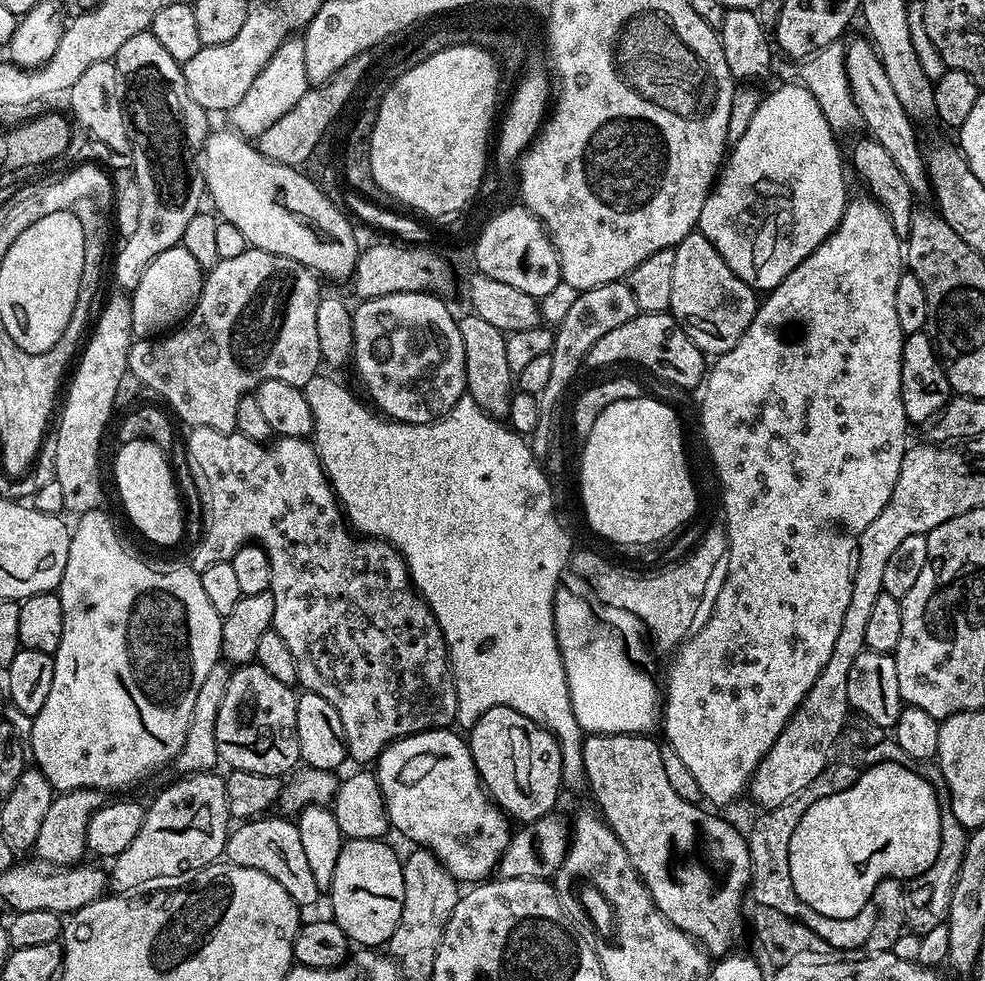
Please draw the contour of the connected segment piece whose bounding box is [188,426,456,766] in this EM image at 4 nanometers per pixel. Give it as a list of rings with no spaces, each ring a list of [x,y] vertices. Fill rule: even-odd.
[[[202,426],[201,428],[192,428],[188,436],[188,468],[192,471],[192,484],[196,487],[196,492],[200,495],[200,508],[204,511],[204,537],[200,540],[200,545],[196,548],[196,553],[193,554],[190,560],[190,567],[198,573],[206,570],[208,564],[214,562],[222,562],[223,560],[231,560],[232,555],[240,549],[243,544],[258,544],[266,550],[266,554],[270,558],[270,589],[274,598],[274,618],[272,619],[272,628],[280,635],[282,642],[286,642],[286,646],[290,649],[290,654],[294,654],[294,666],[296,667],[296,679],[299,687],[305,692],[313,692],[314,694],[322,694],[322,698],[326,698],[326,702],[330,702],[330,706],[334,706],[334,710],[338,710],[338,718],[342,718],[342,730],[346,734],[346,742],[348,743],[348,760],[354,762],[357,760],[357,765],[371,765],[381,754],[384,747],[388,744],[393,744],[395,740],[400,740],[403,736],[413,736],[416,732],[427,732],[430,728],[446,728],[455,721],[456,718],[456,682],[452,678],[452,665],[448,658],[448,647],[444,641],[442,630],[438,626],[438,622],[434,618],[434,614],[430,610],[430,606],[424,601],[423,596],[419,595],[415,588],[412,587],[412,576],[408,573],[406,562],[400,557],[400,552],[394,545],[388,544],[385,540],[377,540],[375,538],[361,538],[349,525],[346,523],[346,517],[341,509],[339,500],[336,499],[335,492],[332,491],[332,483],[328,481],[328,475],[324,472],[323,466],[320,464],[320,455],[316,452],[315,443],[311,439],[301,438],[298,436],[281,436],[273,439],[267,444],[258,440],[246,438],[242,433],[234,432],[219,432],[218,430],[210,430],[210,426]]]

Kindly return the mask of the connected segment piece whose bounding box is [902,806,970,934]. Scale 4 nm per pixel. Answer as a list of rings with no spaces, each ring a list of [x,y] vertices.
[[[950,806],[945,807],[940,825],[941,847],[938,850],[938,858],[934,858],[934,866],[930,866],[930,870],[913,875],[912,879],[904,884],[902,910],[904,911],[904,923],[911,931],[923,934],[934,930],[934,926],[947,921],[950,894],[958,870],[962,866],[962,858],[966,854],[969,835],[969,829],[964,828],[962,822],[958,822],[958,818],[954,818],[954,810]]]

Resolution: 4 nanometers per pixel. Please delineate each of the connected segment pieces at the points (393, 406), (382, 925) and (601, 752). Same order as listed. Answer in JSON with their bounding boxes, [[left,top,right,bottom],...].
[[351,292,466,424],[331,840,404,950],[582,732,752,958]]

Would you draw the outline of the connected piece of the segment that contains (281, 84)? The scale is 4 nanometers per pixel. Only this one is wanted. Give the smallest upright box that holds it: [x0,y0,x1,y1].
[228,37,309,138]

